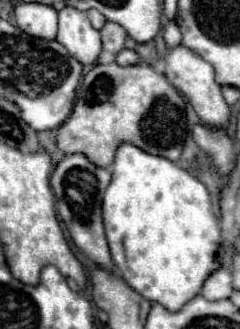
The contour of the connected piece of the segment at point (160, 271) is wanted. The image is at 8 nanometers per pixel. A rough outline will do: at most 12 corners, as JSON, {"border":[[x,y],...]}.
{"border":[[128,143],[102,211],[112,261],[180,311],[224,253],[208,189]]}

